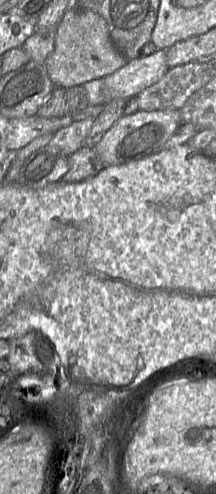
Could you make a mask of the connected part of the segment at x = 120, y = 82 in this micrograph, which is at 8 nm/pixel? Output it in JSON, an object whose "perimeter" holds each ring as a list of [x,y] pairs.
{"perimeter":[[[166,50],[129,60],[123,67],[103,78],[107,101],[129,99],[157,83],[169,70]]]}

